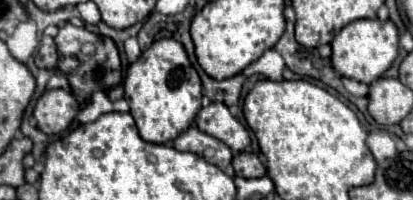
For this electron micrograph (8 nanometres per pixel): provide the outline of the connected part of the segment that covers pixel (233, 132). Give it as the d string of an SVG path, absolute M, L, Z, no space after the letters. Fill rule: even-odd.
M210 103L208 107L202 107L196 117L196 127L206 135L222 139L222 143L226 143L234 153L242 153L250 143L248 131L230 115L224 103Z

